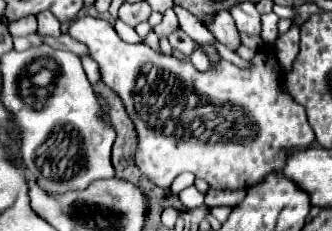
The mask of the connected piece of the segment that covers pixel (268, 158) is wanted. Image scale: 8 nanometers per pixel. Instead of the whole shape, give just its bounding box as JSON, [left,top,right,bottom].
[68,17,314,189]

